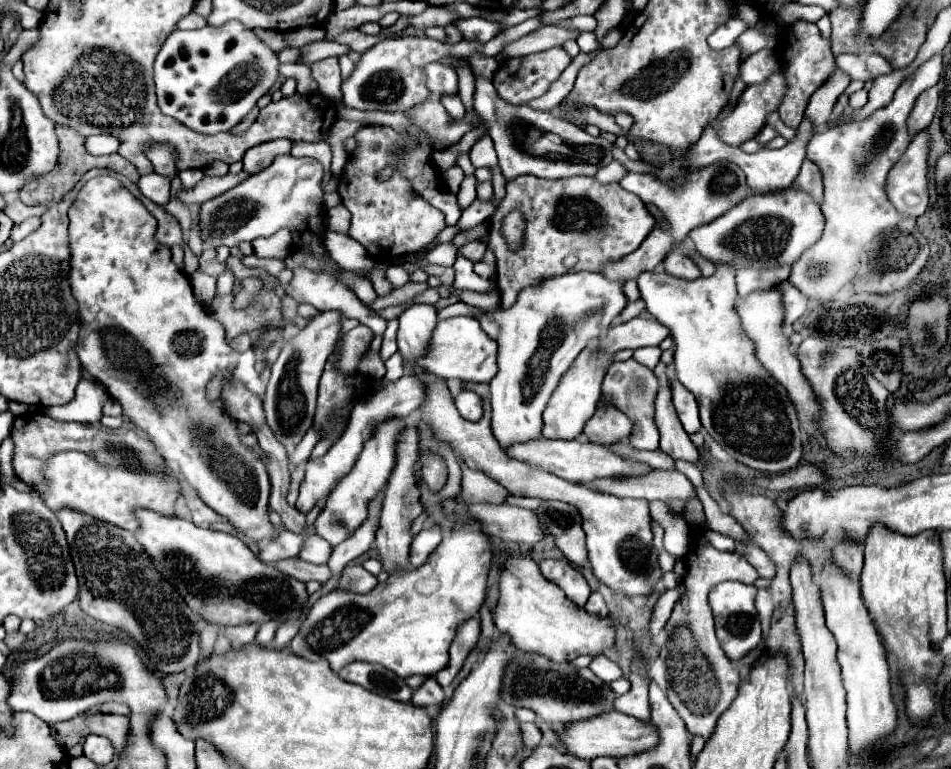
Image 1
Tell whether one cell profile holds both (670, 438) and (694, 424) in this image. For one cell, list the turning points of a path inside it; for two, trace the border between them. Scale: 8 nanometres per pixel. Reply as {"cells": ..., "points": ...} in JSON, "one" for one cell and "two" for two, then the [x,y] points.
{"cells":"two","points":[[672,378],[672,403],[675,407],[677,416],[679,417],[679,420],[681,421],[683,428],[685,429],[685,432],[689,435]]}

